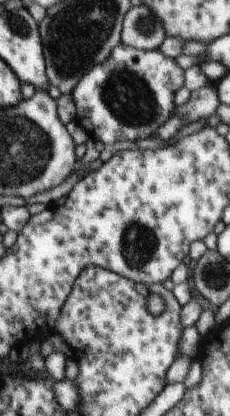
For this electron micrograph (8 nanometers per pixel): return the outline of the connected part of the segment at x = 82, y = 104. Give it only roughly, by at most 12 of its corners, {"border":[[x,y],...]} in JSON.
{"border":[[121,42],[67,99],[111,147],[153,136],[184,70]]}

